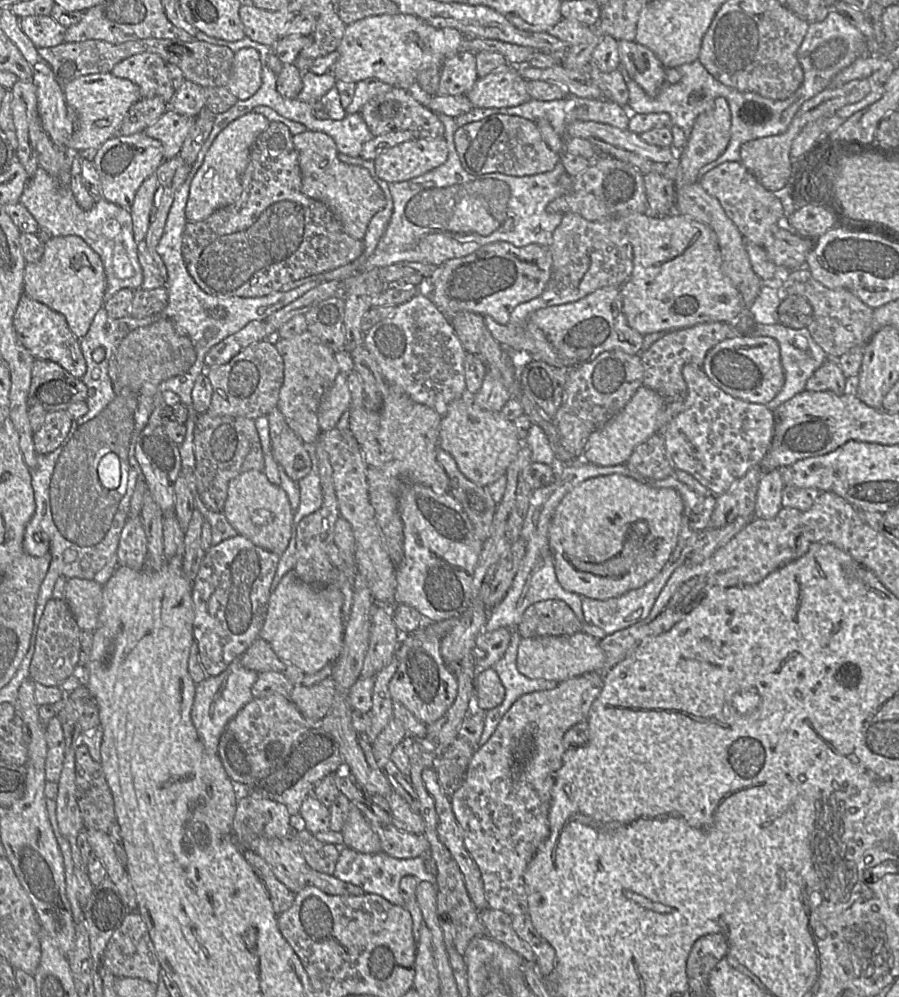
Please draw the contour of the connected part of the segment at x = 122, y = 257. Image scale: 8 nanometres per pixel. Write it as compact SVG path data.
M42 167L29 179L18 202L34 217L40 230L46 231L50 237L78 236L100 256L106 274L105 301L123 288L141 288L143 270L129 209L101 199L92 209L84 210L76 202L70 188L61 186Z

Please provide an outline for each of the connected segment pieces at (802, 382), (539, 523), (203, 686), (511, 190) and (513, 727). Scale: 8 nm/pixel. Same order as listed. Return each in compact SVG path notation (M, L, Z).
M780 323L769 325L756 324L750 332L750 335L745 336L771 337L779 344L781 363L785 374L785 383L778 395L767 404L768 408L772 411L775 411L781 404L787 402L795 395L805 391L807 380L829 358L824 350L813 340L806 327L791 329Z
M579 459L571 464L558 467L556 469L556 477L550 485L532 491L527 515L521 530L521 538L526 542L525 556L519 565L506 596L498 605L489 610L483 628L484 632L492 632L499 628L516 629L517 625L522 620L525 610L532 604L544 600L564 601L573 610L580 622L584 622L582 597L576 593L565 590L557 580L549 546L549 527L557 506L572 489L590 478L611 474L631 477L644 484L657 481L643 477L640 474L629 472L620 467L610 468L610 466L597 466Z
M236 659L220 674L207 676L196 684L191 719L209 753L217 753L220 736L228 722L254 698L252 687L258 674L245 668L240 659Z
M437 113L444 125L443 138L447 142L448 157L440 166L418 177L388 183L393 201L393 212L389 224L374 252L367 258L362 271L389 266L398 262L419 262L435 266L443 262L471 254L483 245L505 241L516 247L529 244L550 246L554 230L563 219L561 213L548 213L547 206L554 199L568 192L559 185L565 168L558 163L552 171L530 176L509 176L502 173L471 174L461 165L454 144L457 129L455 118Z
M599 672L586 673L560 682L551 690L521 696L502 717L489 740L473 752L461 785L450 796L453 813L463 831L465 848L480 869L489 908L500 910L511 917L513 929L535 954L534 964L543 979L553 972L556 952L532 924L524 874L550 832L548 814L552 788L567 750L563 736L573 725L586 721L592 703L603 688L603 675Z

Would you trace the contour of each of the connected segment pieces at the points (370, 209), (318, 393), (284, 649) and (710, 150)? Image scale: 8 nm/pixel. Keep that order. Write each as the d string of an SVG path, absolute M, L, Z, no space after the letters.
M306 130L292 140L299 155L303 194L324 203L348 235L363 240L370 220L385 205L381 187L367 169L340 161L336 143L326 133Z
M309 331L291 338L271 339L284 364L284 379L279 392L277 409L283 414L287 426L304 443L316 443L321 432L317 417L320 401L341 372L334 356L335 352Z
M291 570L271 593L259 638L269 643L276 655L306 675L334 663L343 648L343 596L334 586L314 587L299 580Z
M724 98L715 100L714 108L701 114L695 121L692 132L679 156L675 185L686 185L696 182L699 170L706 164L716 160L727 148L731 139L731 111Z

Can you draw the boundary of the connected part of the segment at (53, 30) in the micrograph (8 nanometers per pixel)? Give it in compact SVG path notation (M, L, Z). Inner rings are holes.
M27 16L19 19L21 30L37 48L53 47L64 42L66 27L50 16Z

